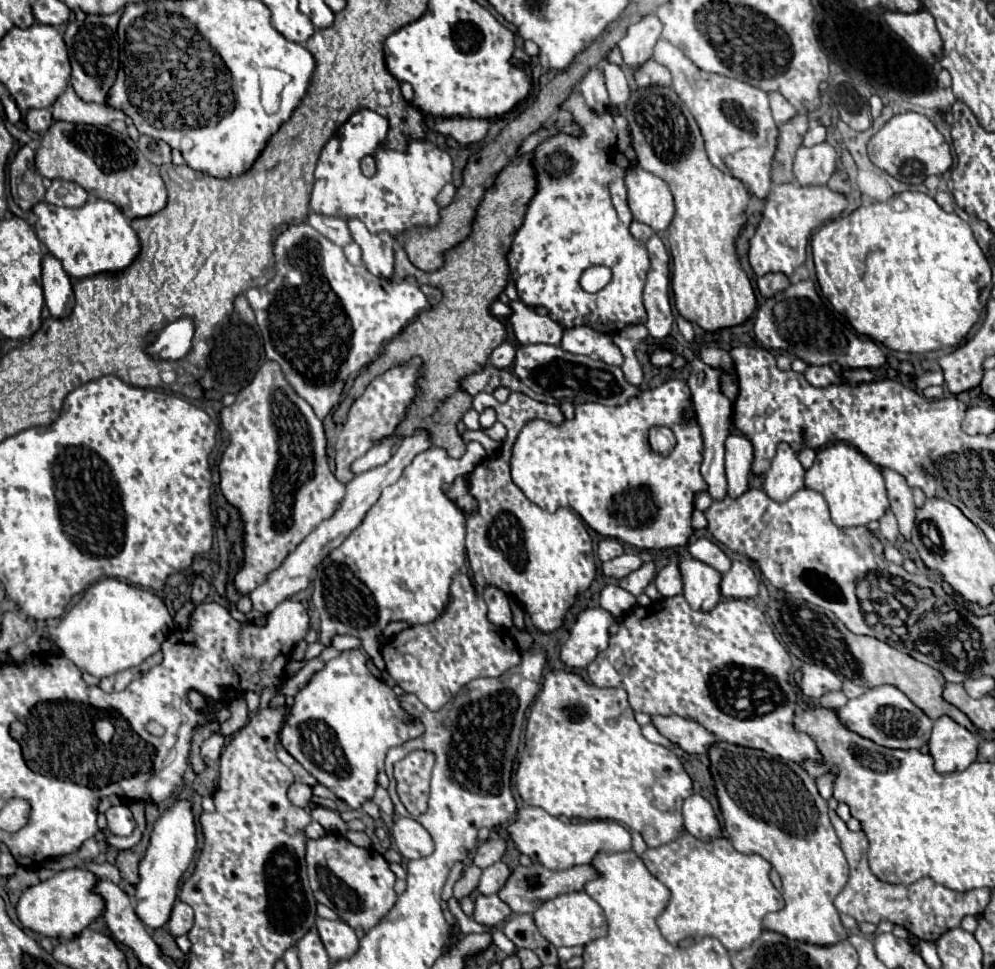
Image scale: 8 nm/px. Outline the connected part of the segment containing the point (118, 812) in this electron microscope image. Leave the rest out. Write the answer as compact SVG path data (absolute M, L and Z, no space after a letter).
M119 805L119 807L111 807L107 809L107 823L109 823L109 831L113 835L131 835L135 829L135 821L133 815L129 811L127 805Z

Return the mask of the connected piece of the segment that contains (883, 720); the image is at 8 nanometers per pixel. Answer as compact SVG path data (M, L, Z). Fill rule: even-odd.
M879 685L867 689L861 697L851 699L845 707L839 709L839 717L845 727L851 731L875 741L877 745L891 747L891 749L919 749L931 737L933 721L909 701L909 697L893 685ZM889 711L889 717L887 717Z

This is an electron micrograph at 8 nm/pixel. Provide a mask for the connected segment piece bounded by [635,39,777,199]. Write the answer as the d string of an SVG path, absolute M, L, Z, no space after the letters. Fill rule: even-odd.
M665 39L657 41L653 59L649 59L639 69L635 69L637 85L639 87L671 85L671 75L673 75L673 89L695 117L701 135L705 139L709 161L723 173L727 173L729 169L733 177L749 185L753 195L765 199L771 189L771 161L777 147L777 125L771 117L767 93L739 79L701 71L695 63L691 63L685 57L681 49L673 47Z

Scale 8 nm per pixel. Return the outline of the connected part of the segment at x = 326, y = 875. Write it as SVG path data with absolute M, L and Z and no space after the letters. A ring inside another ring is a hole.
M329 833L317 841L307 841L305 861L307 861L307 875L311 881L311 889L313 889L315 899L319 903L327 905L331 911L335 911L339 915L339 919L345 921L353 929L361 929L367 933L391 911L391 907L397 901L395 873L389 869L389 863L385 861L385 857L381 853L377 853L375 849L365 849L365 847L353 845L343 835Z

